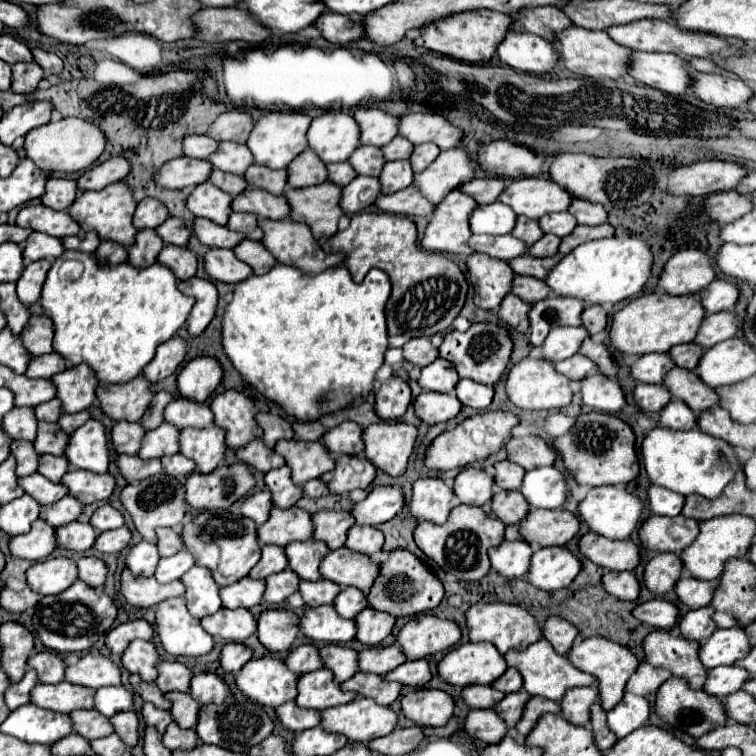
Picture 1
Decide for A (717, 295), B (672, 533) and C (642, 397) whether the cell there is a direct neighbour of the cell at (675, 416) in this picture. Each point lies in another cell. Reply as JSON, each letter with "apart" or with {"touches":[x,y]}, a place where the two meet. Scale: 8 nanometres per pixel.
{"A":"apart","B":"apart","C":{"touches":[664,406]}}

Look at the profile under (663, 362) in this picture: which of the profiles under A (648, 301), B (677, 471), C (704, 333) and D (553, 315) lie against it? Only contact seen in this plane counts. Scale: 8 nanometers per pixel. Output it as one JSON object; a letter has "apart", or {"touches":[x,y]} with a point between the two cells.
{"A":{"touches":[651,352]},"B":"apart","C":"apart","D":"apart"}

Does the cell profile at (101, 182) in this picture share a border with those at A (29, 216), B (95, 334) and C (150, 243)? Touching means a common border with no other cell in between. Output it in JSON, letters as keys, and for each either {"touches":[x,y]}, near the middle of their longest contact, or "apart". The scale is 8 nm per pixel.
{"A":"apart","B":"apart","C":"apart"}

